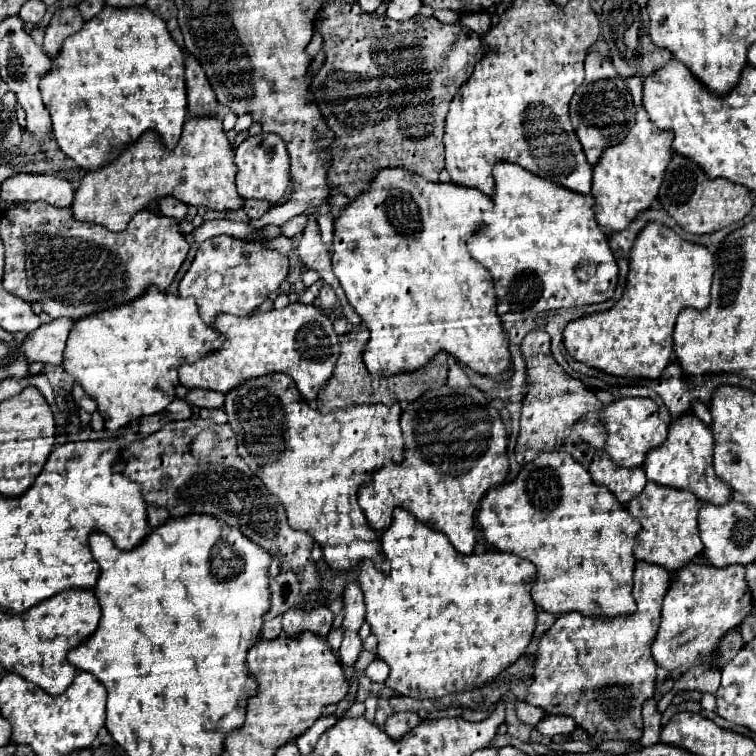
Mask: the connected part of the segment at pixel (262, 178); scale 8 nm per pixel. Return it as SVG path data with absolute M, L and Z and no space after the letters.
M252 135L236 147L234 163L238 167L236 187L244 199L262 199L268 203L280 203L290 193L290 159L284 141L278 135Z

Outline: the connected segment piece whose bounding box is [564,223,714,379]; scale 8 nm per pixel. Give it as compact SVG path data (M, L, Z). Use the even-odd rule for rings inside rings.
M648 223L630 251L630 271L620 301L604 313L570 321L564 329L568 353L616 377L658 379L670 363L676 315L682 307L704 309L710 303L712 273L712 253L704 245L684 241L662 223Z

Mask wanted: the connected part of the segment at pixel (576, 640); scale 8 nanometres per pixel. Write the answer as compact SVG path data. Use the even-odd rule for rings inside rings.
M638 561L634 569L636 613L616 615L614 619L590 619L590 615L578 615L578 611L558 615L554 625L540 637L534 661L534 681L526 691L526 701L542 707L546 715L574 717L576 725L592 737L638 741L642 735L642 705L654 695L656 679L656 661L652 659L650 643L658 631L662 599L668 587L670 573L666 573L664 567Z

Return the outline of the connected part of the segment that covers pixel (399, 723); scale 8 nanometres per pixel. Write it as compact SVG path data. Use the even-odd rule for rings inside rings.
M402 711L402 713L392 713L386 723L384 723L384 731L392 737L392 739L400 739L404 737L410 729L414 729L420 723L420 717L416 713L410 711Z

